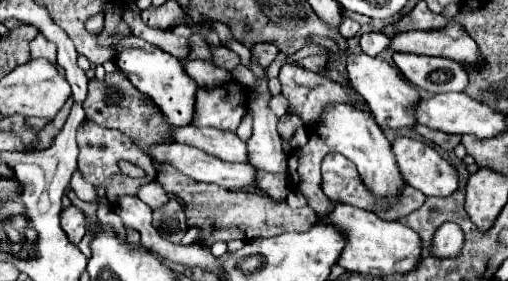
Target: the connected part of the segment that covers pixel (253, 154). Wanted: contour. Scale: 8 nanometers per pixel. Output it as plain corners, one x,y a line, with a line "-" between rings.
249,60
249,68
255,76
255,100
249,104
253,112
253,136
247,142
249,146
249,162
257,170
265,170
271,174
287,172
287,154
281,148
281,136
277,134
277,116
269,110
269,86
267,86
267,70
255,60

